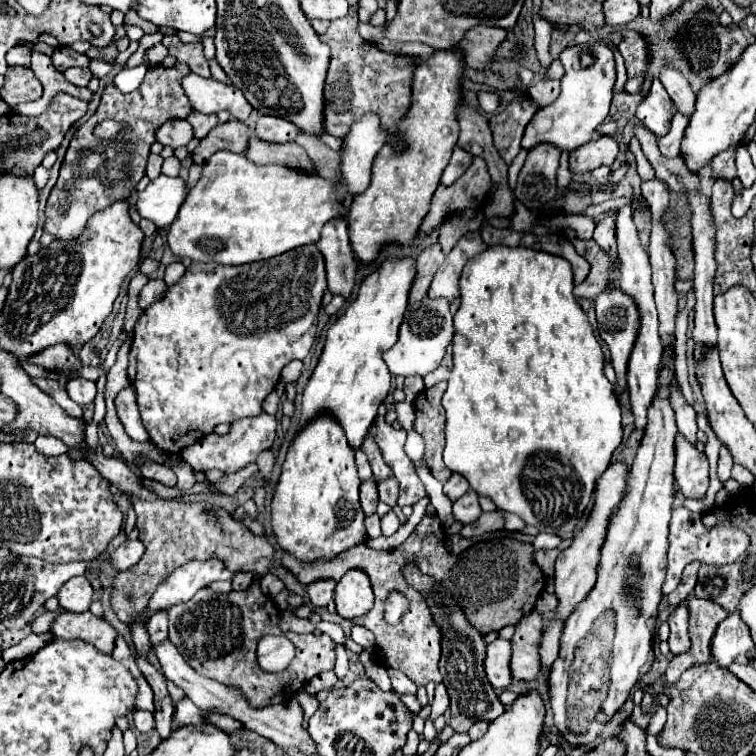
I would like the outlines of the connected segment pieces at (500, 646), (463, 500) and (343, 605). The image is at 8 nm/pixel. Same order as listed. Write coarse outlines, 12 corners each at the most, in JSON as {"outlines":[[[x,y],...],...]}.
{"outlines":[[[511,641],[487,645],[485,673],[493,687],[511,683]],[[469,491],[453,503],[461,523],[473,523],[481,515],[479,495]],[[351,569],[335,589],[343,619],[373,607],[371,581],[363,569]]]}

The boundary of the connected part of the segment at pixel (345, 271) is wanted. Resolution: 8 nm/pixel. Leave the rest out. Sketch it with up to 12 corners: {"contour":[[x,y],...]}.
{"contour":[[343,217],[325,223],[315,243],[327,289],[349,297],[357,261]]}

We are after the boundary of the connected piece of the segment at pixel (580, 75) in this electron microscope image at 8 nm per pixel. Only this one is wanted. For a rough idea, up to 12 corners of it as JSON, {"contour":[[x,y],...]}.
{"contour":[[601,43],[559,55],[559,97],[529,121],[523,149],[573,151],[609,115],[615,57]]}

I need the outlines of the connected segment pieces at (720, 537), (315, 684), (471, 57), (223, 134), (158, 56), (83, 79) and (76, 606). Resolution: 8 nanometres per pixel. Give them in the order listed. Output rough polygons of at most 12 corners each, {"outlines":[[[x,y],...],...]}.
{"outlines":[[[673,509],[663,595],[685,565],[729,565],[751,539],[735,527],[705,527],[701,515]],[[334,671],[313,677],[304,690],[307,693],[329,691],[337,683]],[[475,27],[461,39],[467,65],[491,65],[505,29]],[[221,123],[193,151],[203,165],[219,149],[245,153],[249,127]],[[163,43],[145,51],[149,63],[161,63],[167,57]],[[89,67],[63,71],[69,83],[85,87],[93,77]],[[85,575],[63,583],[57,599],[63,609],[83,613],[93,601]]]}

